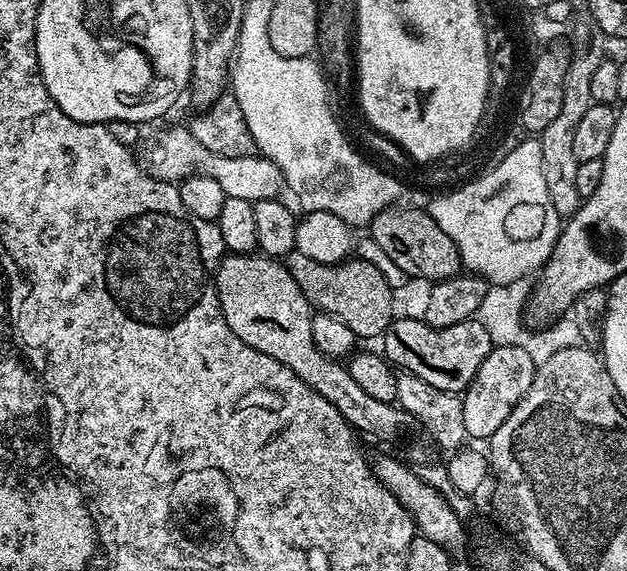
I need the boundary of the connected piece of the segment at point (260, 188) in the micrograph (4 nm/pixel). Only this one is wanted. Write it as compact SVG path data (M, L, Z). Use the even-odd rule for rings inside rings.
M189 127L170 128L162 136L162 156L166 159L165 175L170 178L185 178L191 174L198 174L216 178L220 182L220 190L224 190L226 196L232 198L244 198L245 200L276 200L287 191L286 179L267 156L251 154L240 158L224 158L220 154L212 154L196 138L192 138Z

